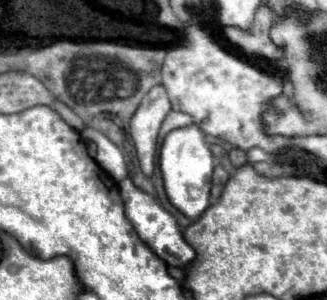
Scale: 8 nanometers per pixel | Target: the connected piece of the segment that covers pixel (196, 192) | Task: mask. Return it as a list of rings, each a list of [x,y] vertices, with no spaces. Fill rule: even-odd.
[[[196,124],[172,130],[164,138],[160,148],[160,172],[164,188],[168,200],[190,220],[196,220],[208,208],[212,170],[214,170],[214,156],[210,152],[210,146],[206,144],[204,132]]]

